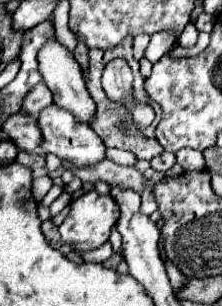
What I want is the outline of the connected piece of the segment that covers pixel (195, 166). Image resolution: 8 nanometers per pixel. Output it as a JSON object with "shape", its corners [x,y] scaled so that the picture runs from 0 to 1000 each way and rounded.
{"shape":[[[806,487],[788,500],[797,533],[824,546],[824,559],[914,559],[923,552],[923,526],[905,493],[869,493],[869,487]]]}

